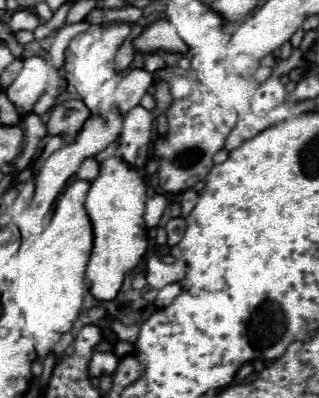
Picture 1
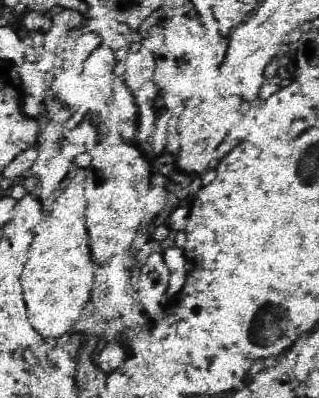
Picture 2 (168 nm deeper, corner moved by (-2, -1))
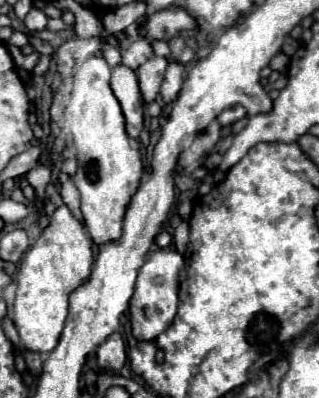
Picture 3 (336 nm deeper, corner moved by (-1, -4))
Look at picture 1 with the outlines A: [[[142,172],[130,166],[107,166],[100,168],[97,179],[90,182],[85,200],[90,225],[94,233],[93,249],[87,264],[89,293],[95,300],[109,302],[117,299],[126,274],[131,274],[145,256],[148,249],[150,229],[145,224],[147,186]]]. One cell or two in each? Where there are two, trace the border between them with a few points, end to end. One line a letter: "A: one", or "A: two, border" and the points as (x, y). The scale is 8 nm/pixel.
A: one

